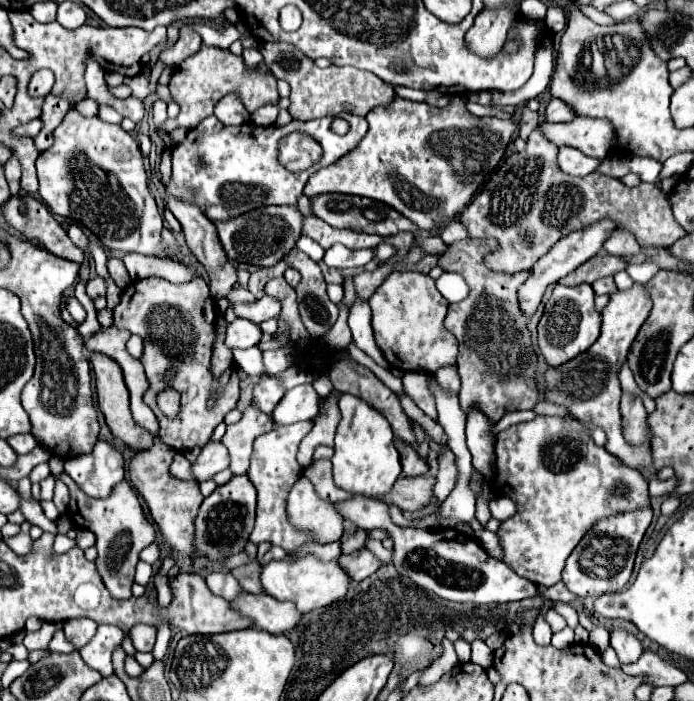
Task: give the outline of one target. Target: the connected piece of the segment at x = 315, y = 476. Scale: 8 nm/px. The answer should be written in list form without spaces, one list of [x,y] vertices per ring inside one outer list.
[[[321,459],[315,461],[315,463],[307,469],[307,477],[311,479],[311,483],[315,485],[317,493],[319,493],[323,499],[343,501],[343,499],[351,499],[351,497],[353,497],[353,493],[343,491],[341,487],[335,485],[331,460]]]

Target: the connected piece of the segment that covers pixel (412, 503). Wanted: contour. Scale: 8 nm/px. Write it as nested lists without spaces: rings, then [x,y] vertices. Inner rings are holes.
[[[399,477],[393,489],[383,495],[379,501],[387,505],[397,505],[401,511],[417,511],[429,503],[433,497],[433,485],[435,477]]]

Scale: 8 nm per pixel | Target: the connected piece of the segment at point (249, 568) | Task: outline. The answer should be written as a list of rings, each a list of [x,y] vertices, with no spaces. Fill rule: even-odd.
[[[247,543],[247,545],[245,545],[245,553],[249,555],[249,563],[233,569],[231,573],[237,577],[237,581],[239,581],[249,593],[261,595],[261,593],[265,593],[265,591],[263,591],[263,585],[261,585],[261,565],[255,561],[257,545]]]

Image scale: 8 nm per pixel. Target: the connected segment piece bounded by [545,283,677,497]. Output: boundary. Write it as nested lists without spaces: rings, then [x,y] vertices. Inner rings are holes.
[[[633,283],[631,289],[627,291],[615,291],[607,303],[607,307],[601,311],[601,335],[599,339],[579,357],[575,357],[573,361],[549,369],[545,373],[545,381],[547,381],[547,395],[545,401],[555,403],[555,405],[565,405],[569,407],[571,415],[577,417],[579,421],[589,421],[595,423],[599,427],[605,429],[607,433],[607,443],[605,449],[619,457],[625,465],[639,469],[641,465],[649,467],[649,471],[653,473],[653,479],[649,483],[649,495],[651,497],[659,497],[659,495],[669,495],[677,481],[669,479],[669,481],[657,481],[657,473],[651,465],[651,447],[631,447],[625,439],[623,439],[623,431],[621,431],[621,413],[619,413],[619,401],[621,401],[621,383],[619,383],[619,371],[621,365],[625,363],[625,357],[629,353],[629,347],[639,331],[639,327],[645,323],[649,311],[651,311],[651,299],[649,293],[645,291],[645,285],[641,283]]]

